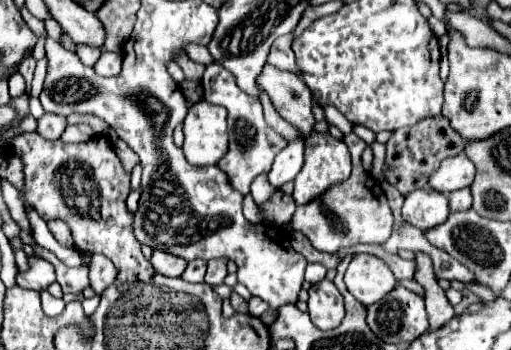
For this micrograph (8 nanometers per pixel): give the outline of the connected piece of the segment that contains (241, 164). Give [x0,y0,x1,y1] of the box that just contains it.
[200,62,288,194]

